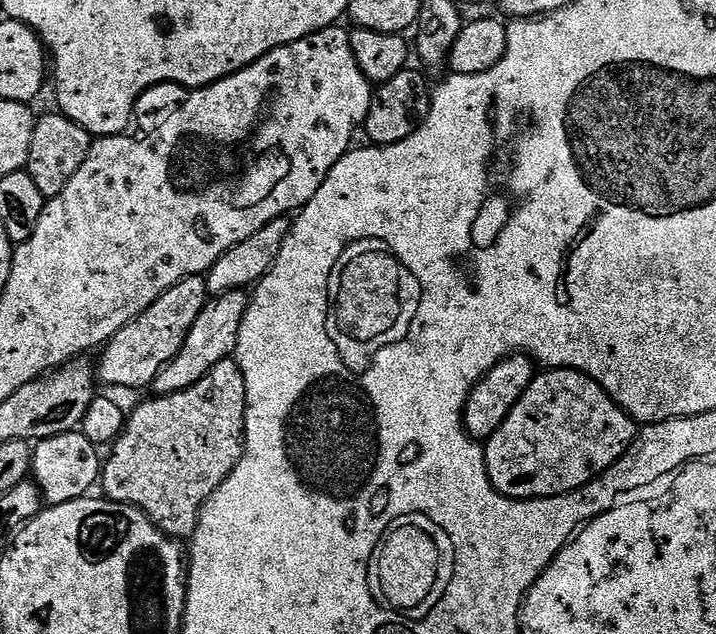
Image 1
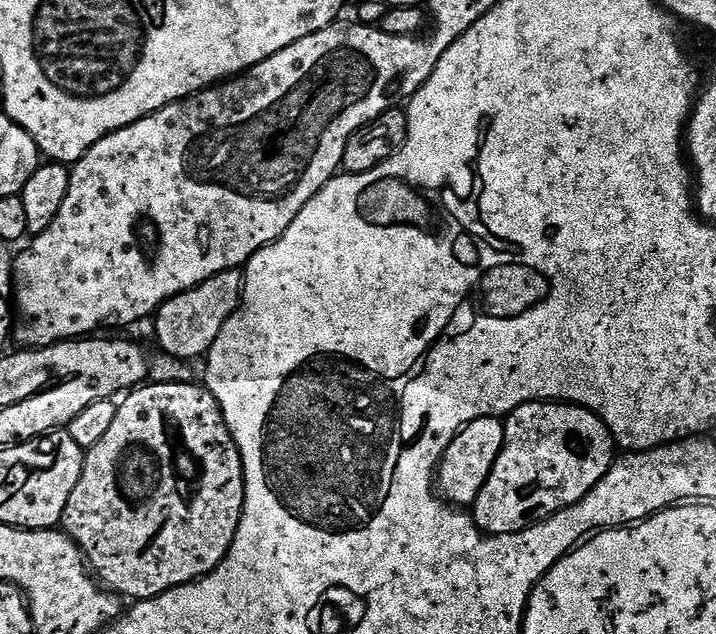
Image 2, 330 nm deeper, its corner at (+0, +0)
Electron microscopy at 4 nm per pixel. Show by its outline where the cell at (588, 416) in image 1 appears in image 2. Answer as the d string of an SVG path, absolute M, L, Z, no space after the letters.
M537 402L534 404L523 404L508 413L504 420L504 445L498 454L498 458L494 462L494 470L490 470L490 478L486 478L486 486L482 486L482 490L478 494L474 505L474 519L480 531L490 536L505 536L506 534L514 534L526 530L532 524L538 524L541 520L549 520L556 512L561 512L563 508L569 508L570 505L576 504L584 499L586 493L595 484L603 478L614 463L614 455L612 456L612 448L614 449L614 441L612 439L612 431L601 422L596 415L590 410L579 408L577 404L565 404L563 402Z

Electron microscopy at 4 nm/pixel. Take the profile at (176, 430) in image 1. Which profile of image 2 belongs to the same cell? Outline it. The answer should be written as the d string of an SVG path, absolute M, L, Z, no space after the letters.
M148 382L141 387L131 389L119 401L110 431L98 441L98 446L87 449L82 478L78 478L78 486L74 486L74 491L70 493L70 502L66 502L66 510L62 514L60 524L68 537L80 547L89 569L103 587L121 598L129 596L129 601L139 602L153 600L171 588L191 584L208 576L216 569L226 558L226 554L238 534L243 509L244 463L240 457L240 448L234 442L234 438L226 426L220 404L214 398L214 394L207 386L201 386L196 382L190 384Z

